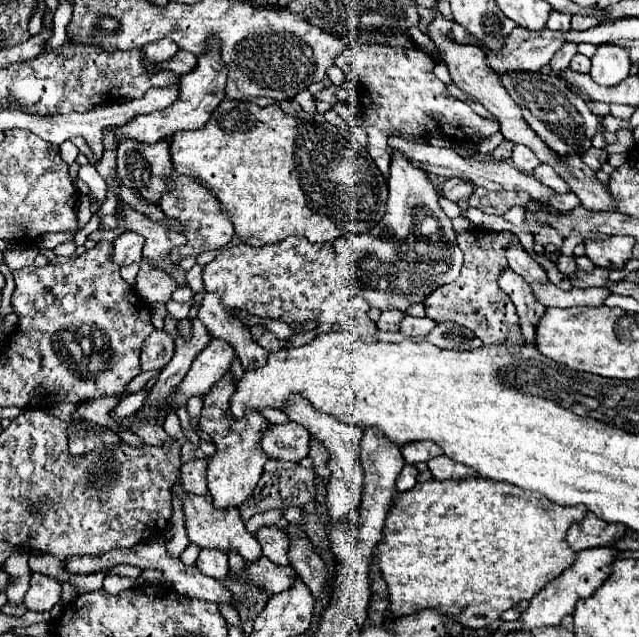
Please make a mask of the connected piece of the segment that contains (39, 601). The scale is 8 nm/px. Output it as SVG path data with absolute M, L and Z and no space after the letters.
M32 574L30 588L24 596L24 606L30 612L48 612L62 602L62 586L44 574Z

